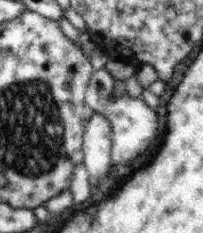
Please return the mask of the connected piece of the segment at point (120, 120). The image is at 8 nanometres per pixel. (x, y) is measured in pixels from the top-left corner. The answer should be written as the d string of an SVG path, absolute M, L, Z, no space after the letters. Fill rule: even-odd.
M105 68L94 70L84 98L85 103L92 111L104 115L111 122L111 166L116 166L117 164L127 166L133 159L155 152L157 143L161 143L164 135L164 131L159 129L157 112L143 102L141 97L135 98L127 94L124 88L118 85L115 78ZM113 91L121 91L121 95L115 98L115 96L111 96Z

